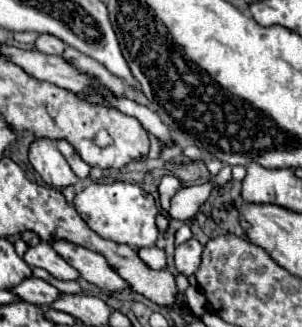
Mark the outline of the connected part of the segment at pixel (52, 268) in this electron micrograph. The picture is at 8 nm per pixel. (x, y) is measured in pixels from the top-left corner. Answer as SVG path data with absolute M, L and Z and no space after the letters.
M37 244L37 246L29 246L29 250L25 252L23 260L31 266L31 268L43 268L47 270L53 278L57 280L77 280L79 272L69 266L55 250L51 244Z

